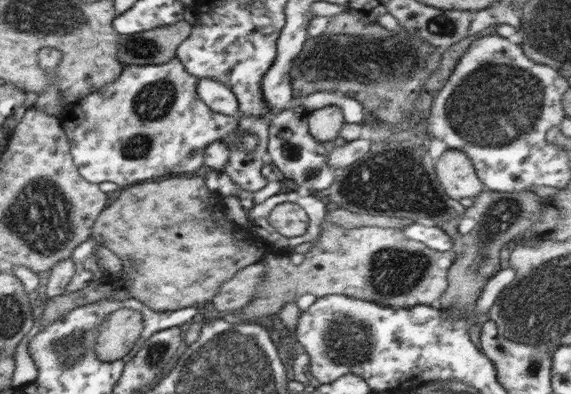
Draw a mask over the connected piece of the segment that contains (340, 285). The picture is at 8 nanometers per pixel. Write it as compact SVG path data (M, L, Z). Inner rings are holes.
M325 220L321 225L321 235L316 239L318 244L304 254L305 260L299 266L292 264L286 253L267 251L262 253L264 263L268 267L266 281L254 299L241 309L246 321L262 316L277 314L286 302L296 302L298 297L306 293L316 295L316 298L342 294L350 298L360 298L378 305L392 308L411 308L415 305L432 305L446 291L449 281L447 273L454 263L455 253L450 250L438 252L429 249L418 241L407 239L395 228L380 228L362 226L358 229L343 229Z

